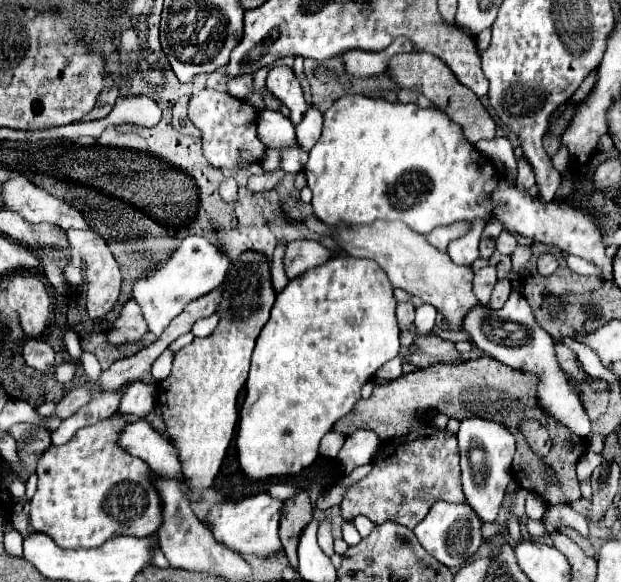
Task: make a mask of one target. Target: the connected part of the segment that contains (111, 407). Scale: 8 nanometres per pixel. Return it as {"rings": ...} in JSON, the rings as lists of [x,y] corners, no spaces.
{"rings":[[[122,389],[116,391],[116,393],[100,393],[100,395],[96,395],[88,405],[84,405],[84,407],[82,407],[78,413],[74,413],[72,417],[64,419],[62,425],[60,425],[56,431],[52,431],[52,445],[62,445],[62,443],[70,441],[72,435],[74,435],[78,429],[116,415],[116,413],[118,413],[120,395],[122,395]]]}

